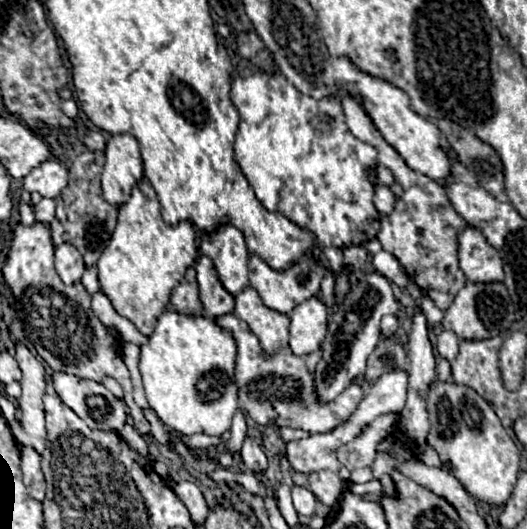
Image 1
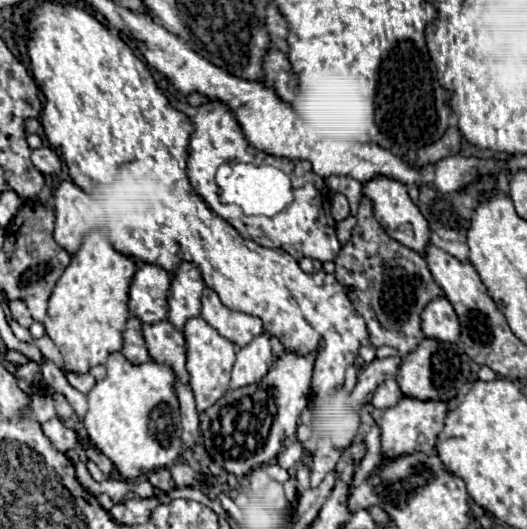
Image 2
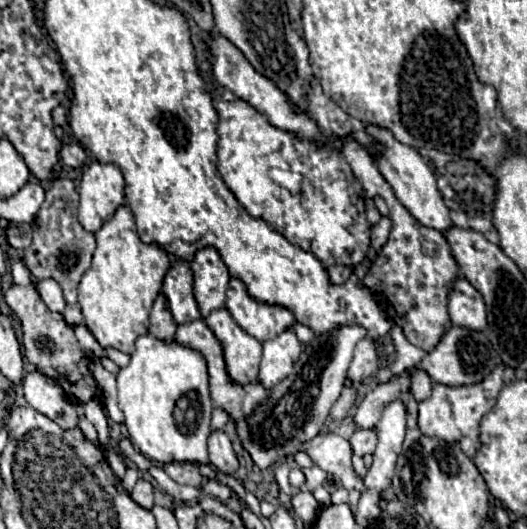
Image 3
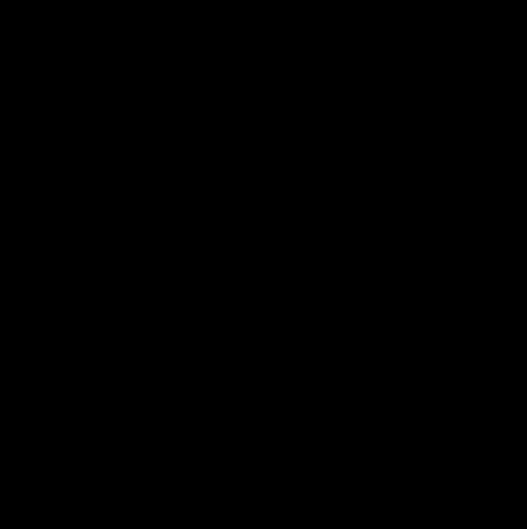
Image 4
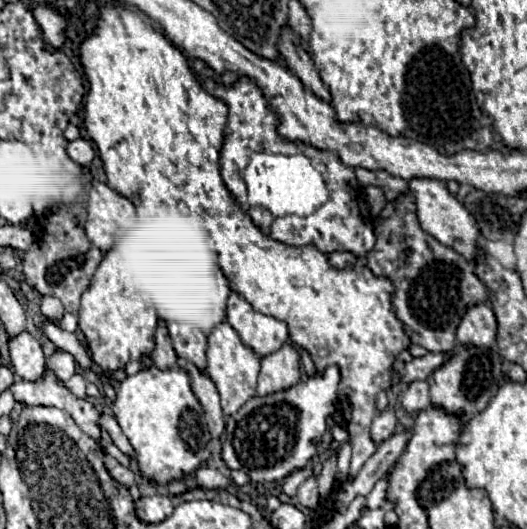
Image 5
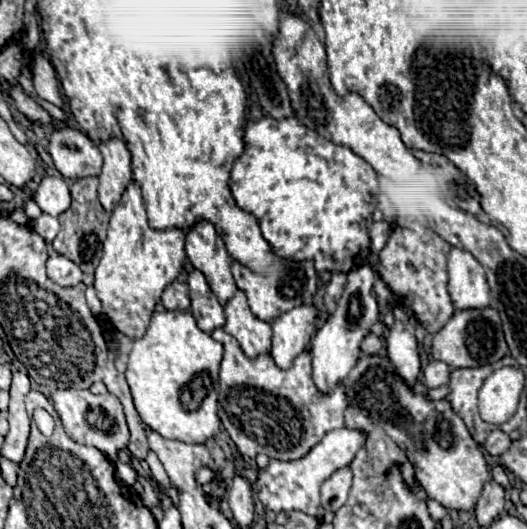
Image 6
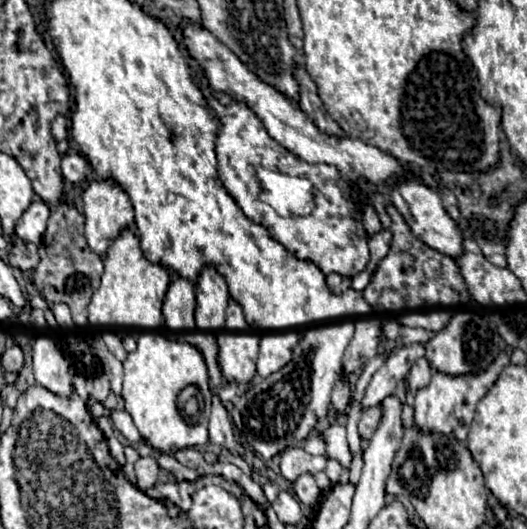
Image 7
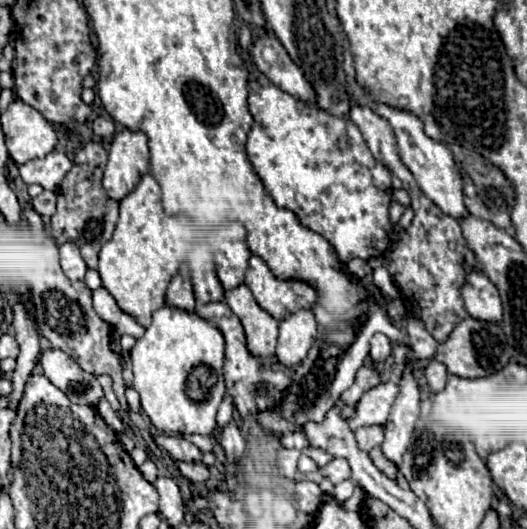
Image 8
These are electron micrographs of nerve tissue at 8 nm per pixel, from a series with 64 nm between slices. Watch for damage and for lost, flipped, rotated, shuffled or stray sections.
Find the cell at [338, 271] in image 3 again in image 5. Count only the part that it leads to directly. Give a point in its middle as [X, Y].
[341, 261]

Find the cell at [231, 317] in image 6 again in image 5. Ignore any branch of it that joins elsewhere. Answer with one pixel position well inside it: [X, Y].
[239, 366]

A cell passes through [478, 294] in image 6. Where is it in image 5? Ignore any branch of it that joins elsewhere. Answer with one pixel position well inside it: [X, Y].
[477, 327]

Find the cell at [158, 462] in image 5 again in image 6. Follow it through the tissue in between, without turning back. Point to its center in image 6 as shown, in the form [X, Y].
[174, 375]

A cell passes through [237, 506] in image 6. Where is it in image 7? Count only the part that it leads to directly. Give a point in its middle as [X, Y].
[221, 430]

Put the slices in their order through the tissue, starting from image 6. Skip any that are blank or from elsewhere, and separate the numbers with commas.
6, 1, 8, 3, 7, 2, 5

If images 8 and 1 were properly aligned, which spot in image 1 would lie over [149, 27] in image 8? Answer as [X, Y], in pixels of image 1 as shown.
[124, 35]

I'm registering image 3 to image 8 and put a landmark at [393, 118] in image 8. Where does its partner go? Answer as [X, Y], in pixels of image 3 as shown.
[361, 127]

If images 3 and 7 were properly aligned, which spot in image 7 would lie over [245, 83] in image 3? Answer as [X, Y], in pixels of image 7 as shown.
[242, 91]

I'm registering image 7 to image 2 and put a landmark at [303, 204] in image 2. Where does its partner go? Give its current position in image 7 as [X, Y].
[333, 210]

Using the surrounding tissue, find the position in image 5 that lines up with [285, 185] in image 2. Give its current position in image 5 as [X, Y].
[315, 179]

